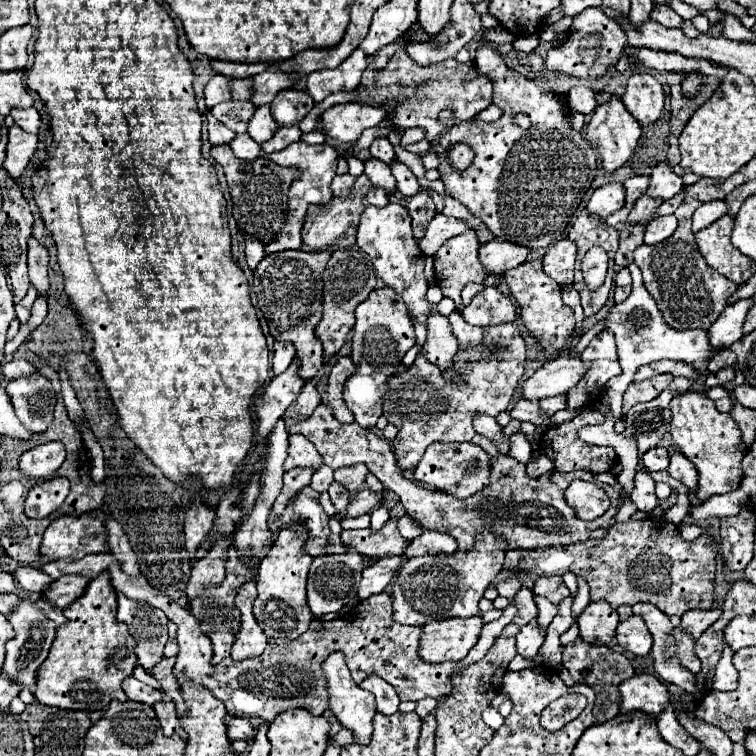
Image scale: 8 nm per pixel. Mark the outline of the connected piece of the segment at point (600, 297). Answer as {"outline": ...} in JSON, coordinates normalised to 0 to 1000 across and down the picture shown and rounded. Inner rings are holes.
{"outline":[[[804,368],[802,376],[794,378],[788,386],[770,384],[770,376],[759,376],[759,381],[765,381],[765,378],[767,378],[765,386],[767,386],[767,397],[770,397],[772,415],[780,418],[780,413],[786,415],[786,413],[791,413],[791,410],[802,402],[802,397],[804,397],[804,392],[807,392],[807,381],[810,381],[810,368]]]}

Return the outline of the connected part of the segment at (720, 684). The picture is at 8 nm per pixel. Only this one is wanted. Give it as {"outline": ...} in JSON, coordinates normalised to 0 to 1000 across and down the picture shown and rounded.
{"outline":[[[958,852],[958,862],[947,881],[947,894],[944,894],[947,913],[960,915],[960,913],[974,913],[974,907],[976,907],[976,889],[968,878],[968,868],[971,868],[971,860],[963,857],[963,852]]]}

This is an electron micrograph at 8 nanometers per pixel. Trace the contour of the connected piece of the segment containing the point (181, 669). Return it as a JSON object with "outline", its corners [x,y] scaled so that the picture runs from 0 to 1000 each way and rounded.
{"outline":[[[146,730],[116,733],[108,741],[63,743],[53,754],[69,762],[69,767],[85,759],[106,759],[106,762],[127,765],[132,757],[143,754],[148,775],[159,786],[175,794],[196,796],[204,804],[212,804],[222,815],[222,820],[235,828],[233,847],[235,847],[238,862],[233,868],[230,894],[241,894],[246,899],[257,899],[278,910],[280,918],[299,931],[299,939],[304,947],[344,950],[352,955],[360,955],[370,942],[384,939],[384,937],[405,937],[410,944],[426,947],[426,942],[434,937],[434,918],[431,918],[431,899],[423,889],[423,878],[442,860],[455,862],[458,878],[463,889],[468,889],[471,905],[476,905],[487,892],[497,889],[503,897],[508,897],[513,905],[521,907],[529,926],[553,929],[566,921],[577,926],[590,923],[593,915],[598,915],[598,889],[603,889],[603,884],[616,884],[619,878],[630,878],[632,873],[638,873],[643,862],[651,857],[656,841],[661,841],[667,828],[677,823],[677,817],[683,815],[683,802],[677,799],[677,788],[690,776],[688,765],[669,765],[656,772],[660,787],[675,794],[675,802],[667,807],[667,812],[659,820],[640,825],[638,841],[630,849],[630,854],[619,862],[616,870],[606,876],[566,878],[563,873],[556,873],[553,854],[556,854],[558,831],[526,825],[524,820],[519,820],[519,788],[513,783],[503,783],[476,795],[460,813],[437,820],[437,823],[426,823],[415,817],[410,831],[392,847],[354,847],[352,860],[339,870],[307,873],[302,868],[291,878],[280,878],[280,852],[275,841],[265,836],[259,817],[246,804],[238,804],[230,794],[212,786],[206,778],[201,778],[190,762],[183,762],[183,765],[167,762]]]}

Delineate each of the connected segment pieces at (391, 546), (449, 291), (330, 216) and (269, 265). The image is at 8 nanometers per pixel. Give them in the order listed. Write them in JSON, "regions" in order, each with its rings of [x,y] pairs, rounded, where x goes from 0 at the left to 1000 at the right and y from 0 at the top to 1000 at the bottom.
{"regions":[[[[516,685],[503,701],[455,701],[450,706],[452,717],[468,722],[481,735],[516,738],[532,733],[540,722],[540,714],[526,704],[526,685]]],[[[616,307],[595,315],[574,336],[577,376],[585,389],[598,394],[603,410],[611,413],[608,386],[622,373],[640,373],[643,360],[632,347],[632,312],[630,307]]],[[[483,230],[471,235],[463,262],[452,265],[452,262],[442,262],[442,267],[431,270],[431,272],[410,272],[402,288],[402,299],[399,299],[399,323],[407,325],[410,331],[426,331],[431,325],[437,328],[463,328],[468,323],[471,315],[471,304],[474,304],[474,291],[476,283],[488,272],[508,274],[511,270],[511,257],[495,245]]],[[[439,331],[429,333],[362,333],[360,339],[349,339],[347,347],[336,357],[333,386],[339,389],[341,405],[354,423],[357,442],[365,450],[384,450],[392,458],[392,471],[397,474],[397,497],[410,503],[421,495],[429,481],[429,458],[418,444],[418,431],[426,423],[426,402],[429,402],[429,354],[437,344]]]]}

